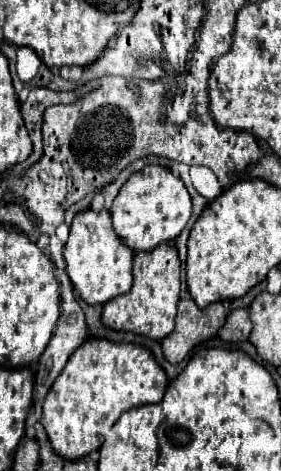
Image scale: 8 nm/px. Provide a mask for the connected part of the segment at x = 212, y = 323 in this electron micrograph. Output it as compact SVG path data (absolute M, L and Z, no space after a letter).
M192 298L178 302L176 328L162 340L164 356L170 364L180 364L194 346L210 340L226 322L226 308L222 302L198 308Z

